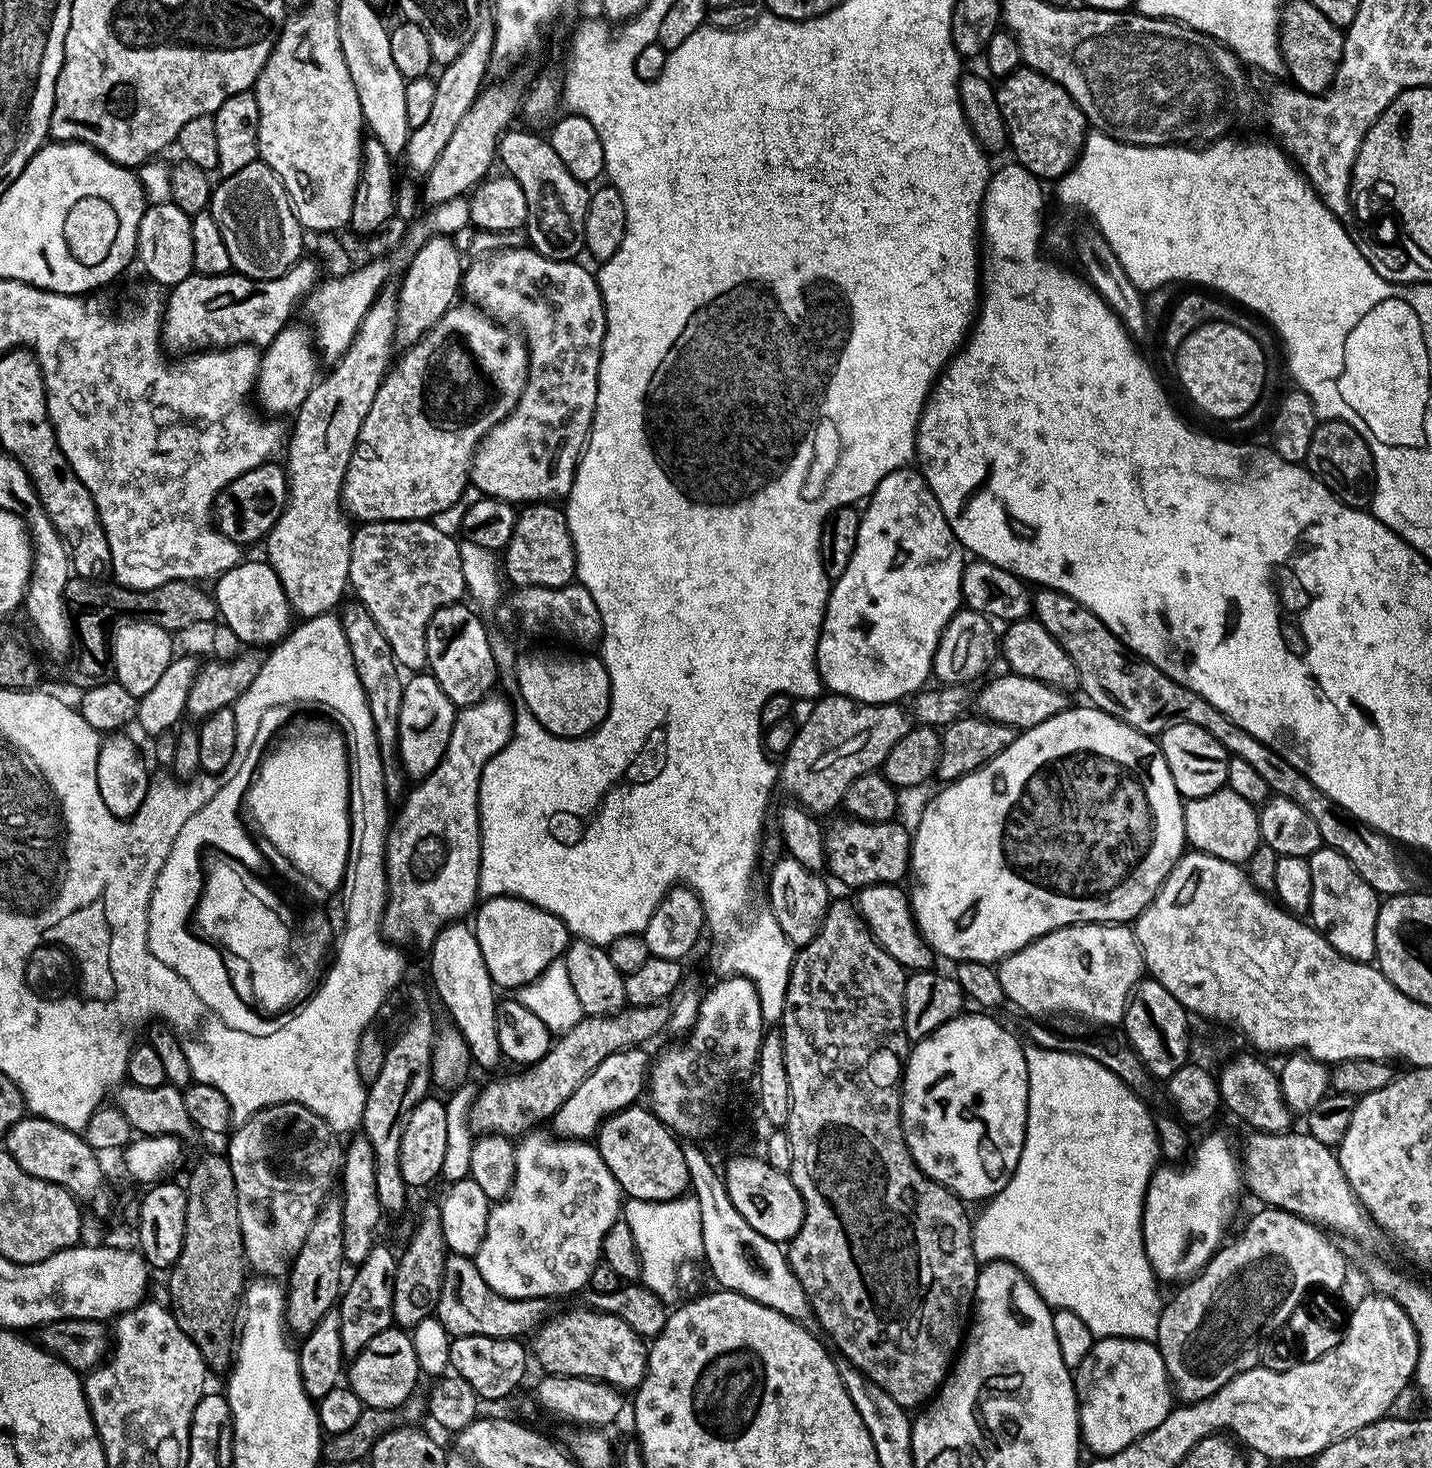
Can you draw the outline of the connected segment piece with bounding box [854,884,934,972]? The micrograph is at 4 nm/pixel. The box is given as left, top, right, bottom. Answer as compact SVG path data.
M868 884L855 893L854 903L870 934L890 958L897 960L905 970L926 972L933 967L932 947L924 940L920 927L912 917L912 902L907 891L900 884Z

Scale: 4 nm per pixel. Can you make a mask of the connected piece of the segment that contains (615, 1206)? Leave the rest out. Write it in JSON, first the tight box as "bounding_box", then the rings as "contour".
{"bounding_box":[475,1130,622,1300],"contour":[[[529,1130],[516,1144],[516,1180],[510,1195],[495,1201],[486,1218],[485,1237],[475,1254],[478,1274],[490,1290],[515,1300],[557,1298],[571,1292],[583,1293],[594,1266],[601,1263],[603,1239],[621,1219],[622,1193],[614,1174],[602,1162],[595,1143],[557,1138],[551,1131]]]}

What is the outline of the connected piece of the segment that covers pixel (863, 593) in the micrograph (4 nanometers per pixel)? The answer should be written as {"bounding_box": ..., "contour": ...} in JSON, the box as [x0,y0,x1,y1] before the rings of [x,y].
{"bounding_box":[816,466,966,704],"contour":[[[905,466],[886,474],[882,482],[878,482],[871,496],[867,497],[866,505],[860,517],[858,530],[858,546],[854,546],[854,558],[850,558],[850,566],[846,566],[846,574],[838,578],[828,593],[828,605],[824,611],[824,624],[820,628],[820,637],[816,647],[816,669],[820,671],[821,685],[829,693],[838,696],[849,696],[852,700],[859,700],[862,704],[895,704],[921,691],[924,684],[932,676],[932,659],[938,650],[938,642],[944,633],[944,627],[954,618],[956,612],[961,611],[964,595],[962,594],[962,576],[966,563],[966,549],[958,542],[954,530],[946,522],[942,514],[942,506],[938,506],[938,498],[930,490],[924,480],[923,472],[912,466]]]}

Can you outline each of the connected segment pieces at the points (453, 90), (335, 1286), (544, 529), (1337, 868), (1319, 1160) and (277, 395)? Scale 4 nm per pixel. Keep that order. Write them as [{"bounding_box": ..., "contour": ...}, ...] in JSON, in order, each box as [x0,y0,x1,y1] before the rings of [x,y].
[{"bounding_box":[406,18,495,178],"contour":[[[488,18],[481,19],[480,25],[474,30],[474,38],[470,38],[469,44],[466,45],[466,50],[462,50],[462,54],[458,54],[454,62],[445,64],[439,69],[440,76],[435,77],[434,106],[430,110],[430,115],[427,116],[426,122],[422,122],[422,126],[411,129],[408,136],[406,159],[408,158],[409,170],[417,178],[428,175],[438,154],[442,154],[446,142],[450,142],[450,137],[458,127],[458,122],[462,122],[466,110],[470,110],[470,106],[474,106],[474,102],[479,98],[490,76],[488,63],[492,61],[495,37],[495,23]]]},{"bounding_box":[284,1199,345,1338],"contour":[[[339,1199],[324,1201],[317,1217],[311,1223],[310,1232],[302,1248],[298,1250],[287,1277],[286,1299],[284,1301],[284,1322],[289,1333],[303,1338],[318,1326],[321,1318],[337,1307],[342,1295],[340,1271],[345,1271],[344,1251],[342,1250],[342,1206]]]},{"bounding_box":[502,502,576,589],"contour":[[[533,502],[519,509],[514,534],[502,552],[506,580],[517,589],[561,588],[573,583],[576,574],[576,551],[563,507],[552,502]]]},{"bounding_box":[1307,846,1381,962],"contour":[[[1321,846],[1313,856],[1307,857],[1310,866],[1310,923],[1323,934],[1326,942],[1351,960],[1372,962],[1376,959],[1376,923],[1381,897],[1338,854],[1338,850]]]},{"bounding_box":[1242,1131,1381,1244],"contour":[[[1296,1131],[1251,1133],[1252,1137],[1244,1144],[1244,1156],[1242,1152],[1242,1176],[1247,1191],[1249,1188],[1261,1200],[1261,1205],[1281,1208],[1321,1229],[1333,1228],[1364,1244],[1381,1239],[1380,1229],[1360,1204],[1350,1182],[1346,1182],[1339,1155],[1307,1131]]]},{"bounding_box":[254,326,318,414],"contour":[[[289,326],[281,330],[278,338],[274,338],[274,342],[263,349],[260,357],[254,396],[260,399],[261,406],[265,408],[263,411],[268,414],[295,413],[302,402],[306,402],[306,394],[310,394],[312,385],[318,379],[316,364],[318,356],[314,351],[314,337],[307,327]]]}]

